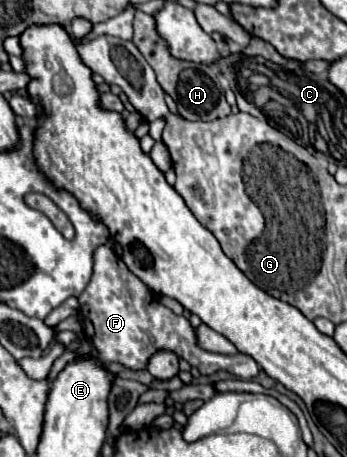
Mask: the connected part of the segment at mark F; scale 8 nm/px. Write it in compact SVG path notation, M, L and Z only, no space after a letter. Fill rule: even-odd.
M111 244L97 246L93 252L93 276L83 294L79 296L83 332L89 344L97 350L101 362L121 362L127 368L143 368L155 350L173 350L177 356L185 358L191 366L199 368L201 374L213 374L217 370L227 370L237 378L251 380L259 374L257 362L247 354L223 356L213 354L195 344L195 334L185 316L173 314L169 308L155 308L155 294L149 290L125 262L111 250Z

